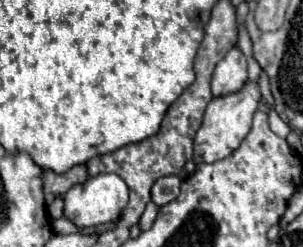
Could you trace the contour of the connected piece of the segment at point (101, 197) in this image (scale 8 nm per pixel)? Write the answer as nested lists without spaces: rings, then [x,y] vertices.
[[[98,174],[88,178],[84,184],[74,184],[64,194],[64,218],[74,222],[78,228],[98,226],[116,220],[128,204],[128,186],[118,174]]]

